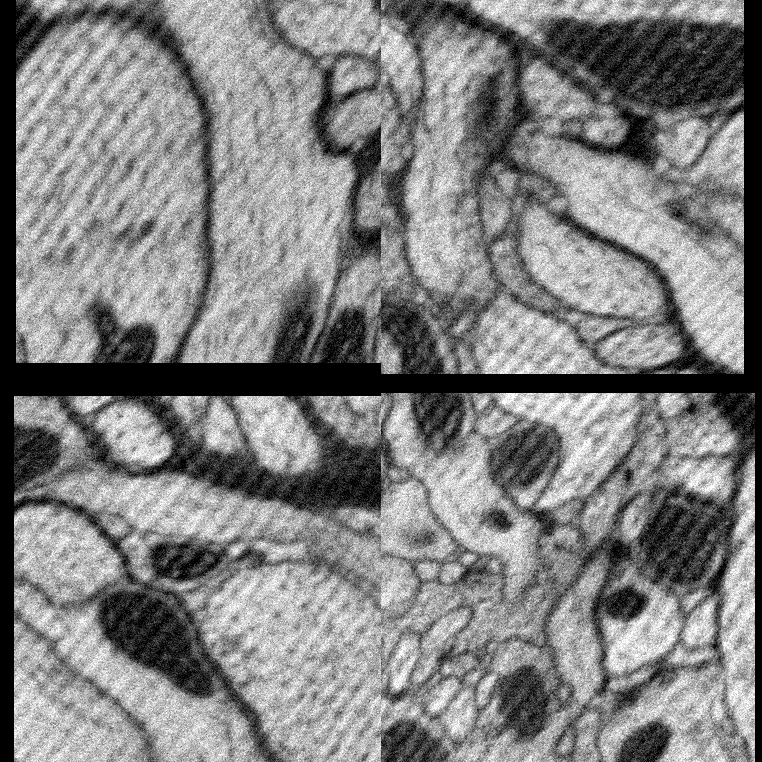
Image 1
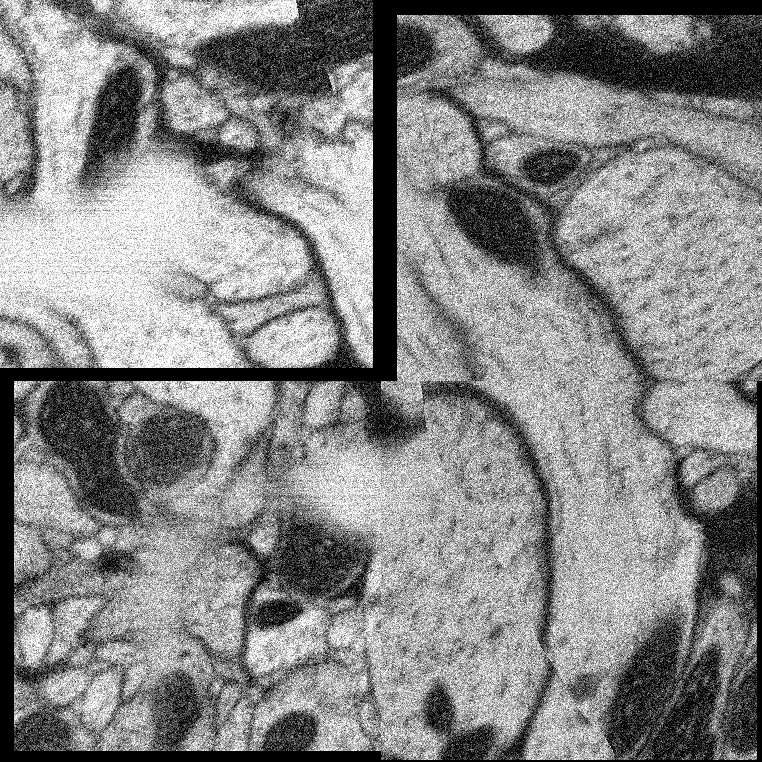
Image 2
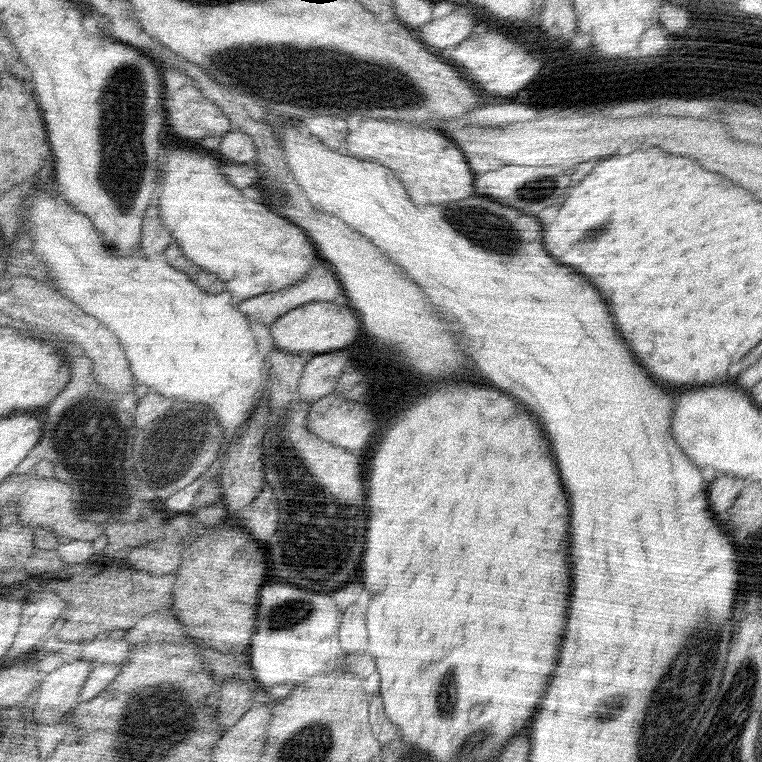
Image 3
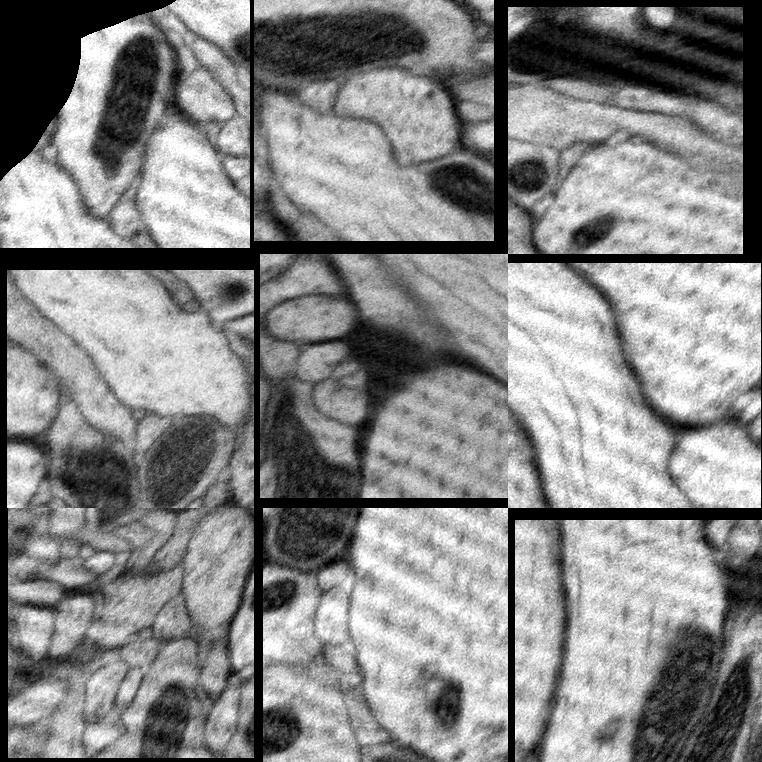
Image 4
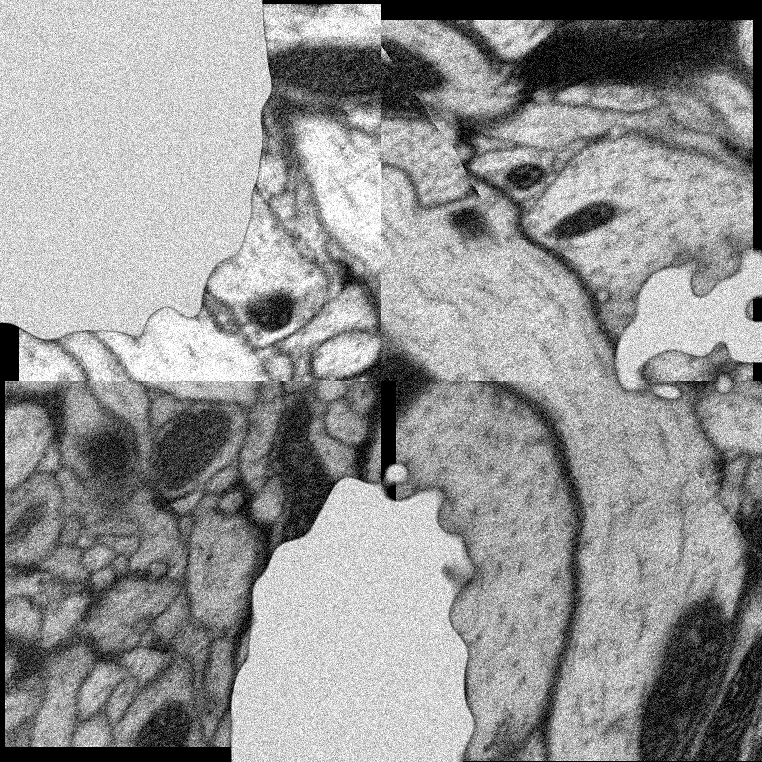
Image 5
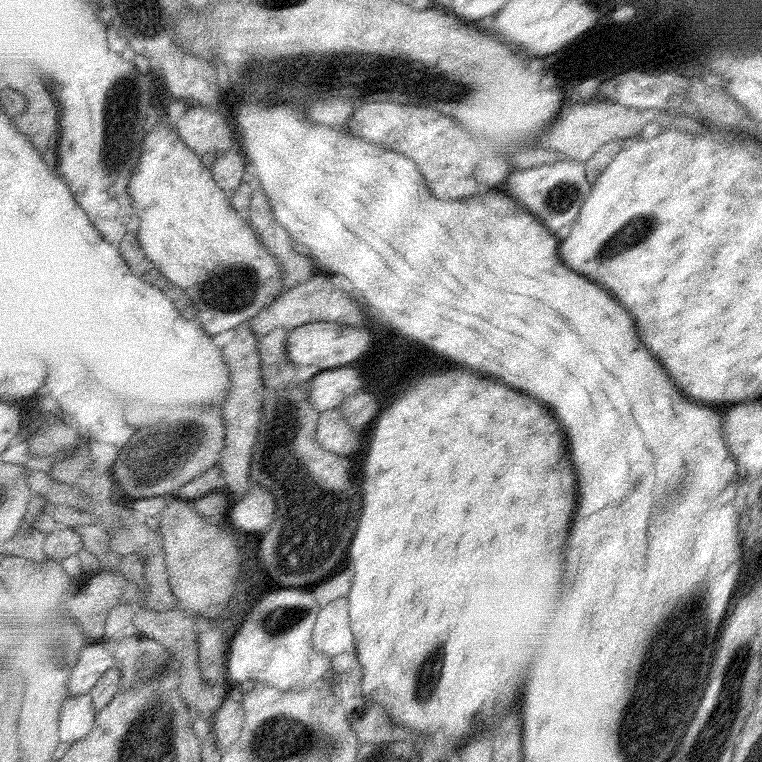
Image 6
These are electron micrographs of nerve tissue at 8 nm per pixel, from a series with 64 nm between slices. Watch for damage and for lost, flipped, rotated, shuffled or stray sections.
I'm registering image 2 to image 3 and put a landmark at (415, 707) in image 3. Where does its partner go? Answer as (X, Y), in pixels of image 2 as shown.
(397, 712)

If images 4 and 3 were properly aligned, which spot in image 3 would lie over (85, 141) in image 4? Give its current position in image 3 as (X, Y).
(88, 172)

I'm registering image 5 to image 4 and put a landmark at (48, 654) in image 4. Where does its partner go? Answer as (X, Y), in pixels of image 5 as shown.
(37, 656)

